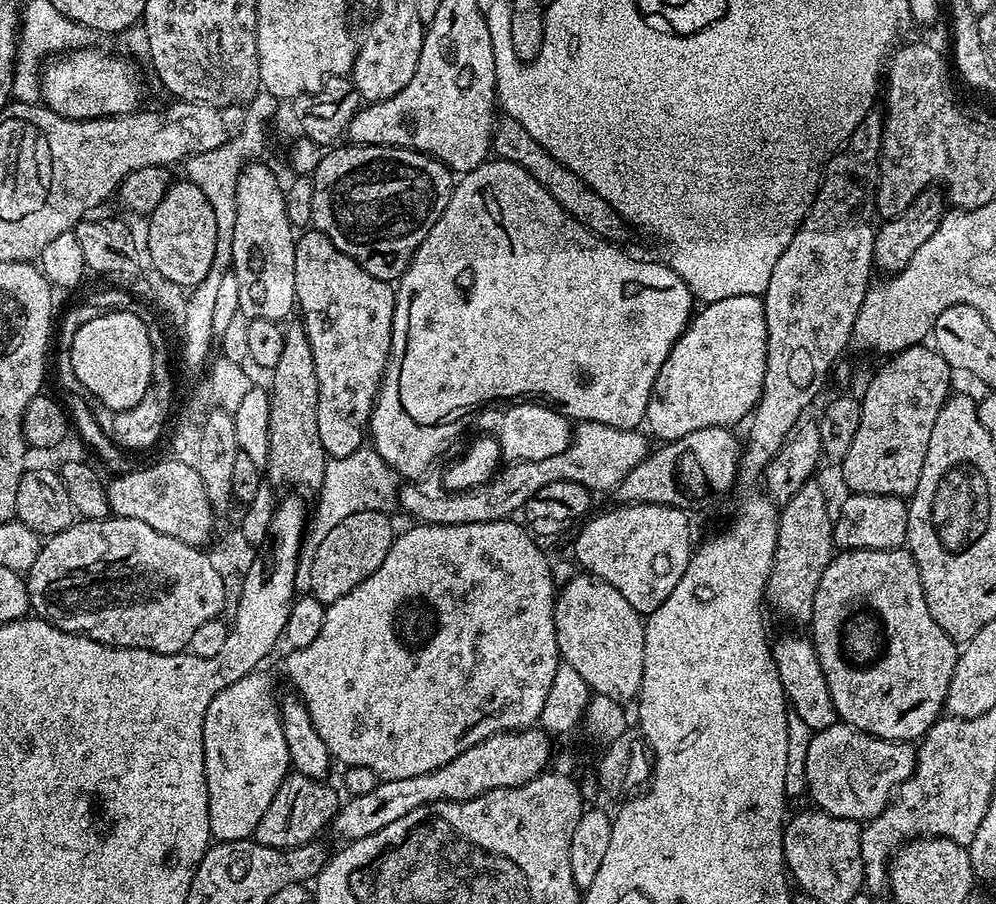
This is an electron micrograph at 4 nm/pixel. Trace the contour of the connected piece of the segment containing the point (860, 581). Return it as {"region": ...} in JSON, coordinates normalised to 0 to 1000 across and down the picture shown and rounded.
{"region":[[[907,605],[902,606],[856,606],[844,610],[836,614],[835,621],[829,626],[825,639],[821,644],[821,653],[817,657],[817,670],[813,687],[813,707],[819,717],[819,727],[823,733],[825,746],[829,750],[829,759],[833,763],[833,772],[837,772],[839,791],[846,800],[854,805],[861,806],[874,814],[881,814],[887,819],[902,819],[905,821],[920,821],[927,815],[935,801],[945,795],[949,787],[948,773],[950,763],[954,759],[954,750],[958,746],[958,737],[962,725],[961,709],[955,708],[934,684],[934,675],[930,670],[930,662],[926,657],[926,644],[922,635],[922,626],[918,622],[915,611]]]}

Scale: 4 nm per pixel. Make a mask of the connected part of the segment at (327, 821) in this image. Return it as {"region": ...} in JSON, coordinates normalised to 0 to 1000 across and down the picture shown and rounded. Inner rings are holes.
{"region":[[[294,853],[285,862],[283,869],[279,869],[275,887],[267,892],[267,900],[263,900],[263,909],[259,909],[255,921],[256,929],[263,936],[283,939],[314,933],[320,926],[317,924],[332,913],[341,896],[343,881],[338,876],[325,863],[316,863]]]}

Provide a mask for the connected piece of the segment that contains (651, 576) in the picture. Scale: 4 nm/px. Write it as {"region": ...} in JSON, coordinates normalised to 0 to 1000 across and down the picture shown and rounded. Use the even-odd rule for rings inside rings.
{"region":[[[623,558],[614,560],[611,566],[600,566],[581,581],[583,584],[578,593],[578,619],[586,627],[583,629],[589,636],[616,648],[616,653],[620,653],[620,657],[624,657],[624,662],[629,662],[629,666],[633,666],[639,677],[650,679],[661,675],[661,670],[673,662],[673,653],[681,648],[681,639],[689,635],[689,626],[697,610],[692,567],[685,562],[664,558]]]}

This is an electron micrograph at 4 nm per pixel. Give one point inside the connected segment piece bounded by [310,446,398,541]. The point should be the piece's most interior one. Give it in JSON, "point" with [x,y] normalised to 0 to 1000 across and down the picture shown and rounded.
{"point":[363,532]}

